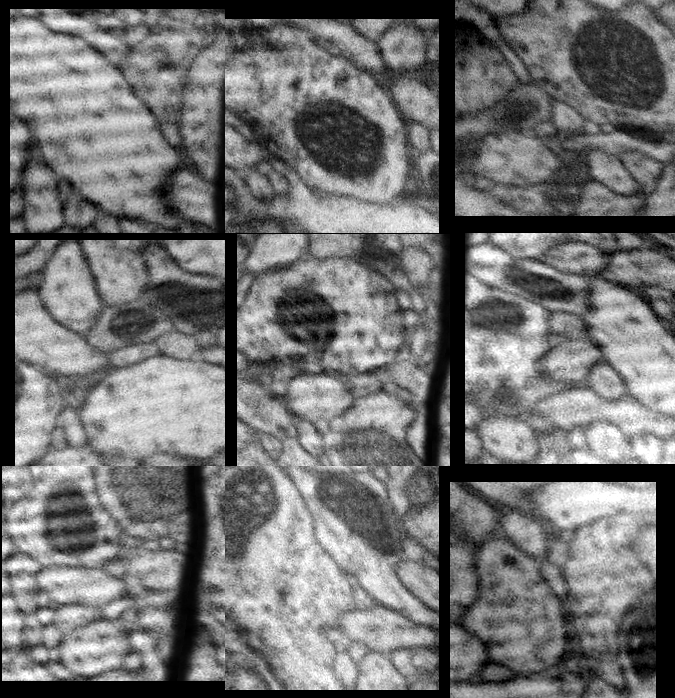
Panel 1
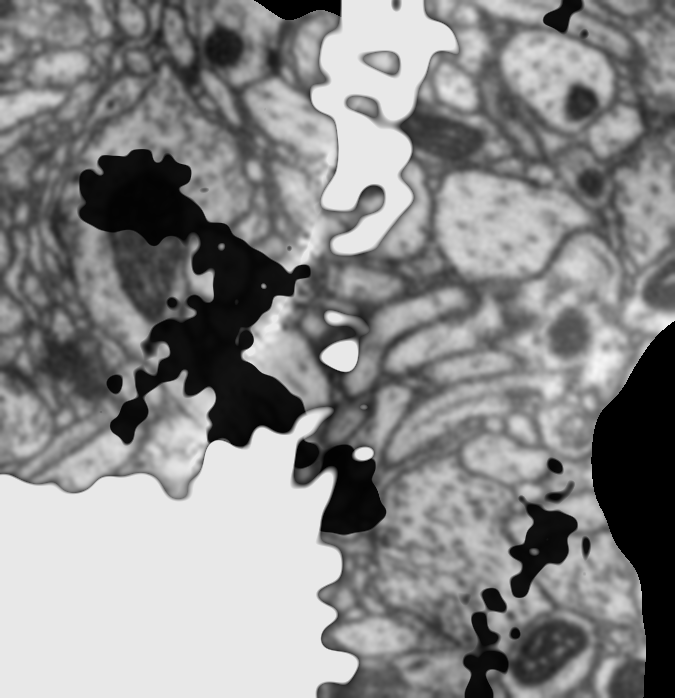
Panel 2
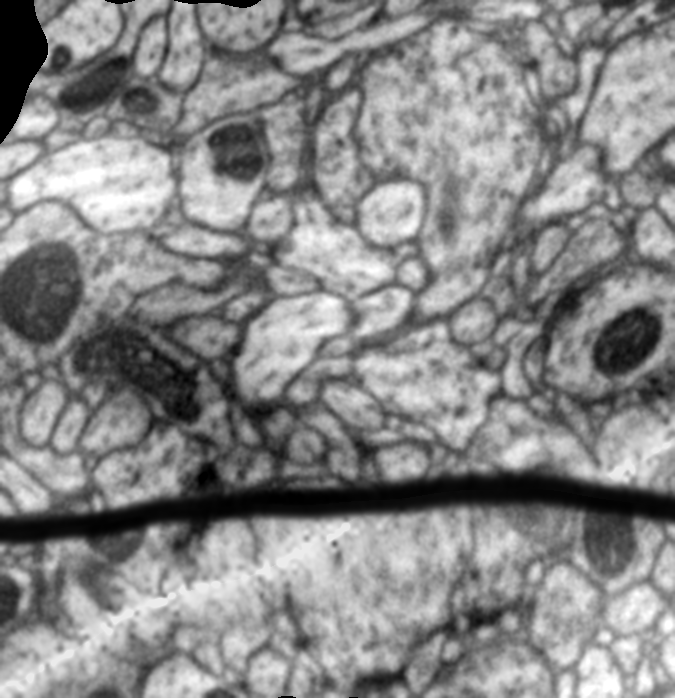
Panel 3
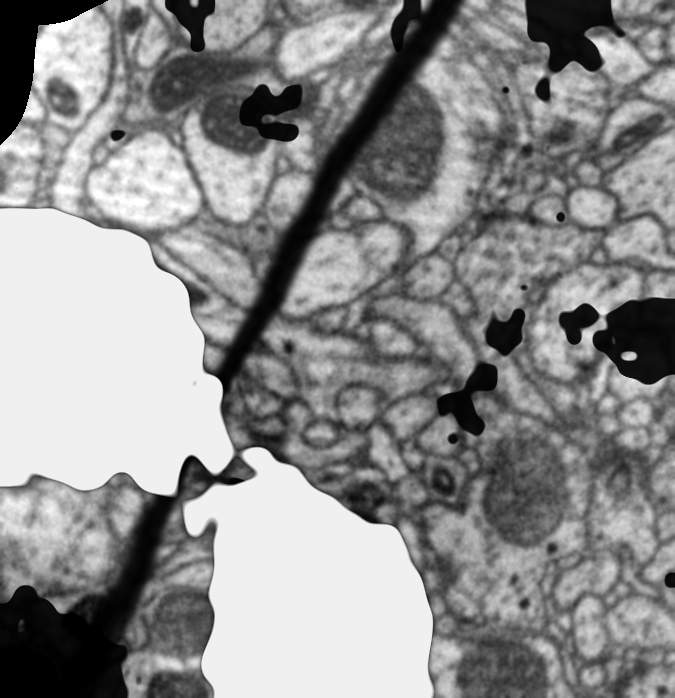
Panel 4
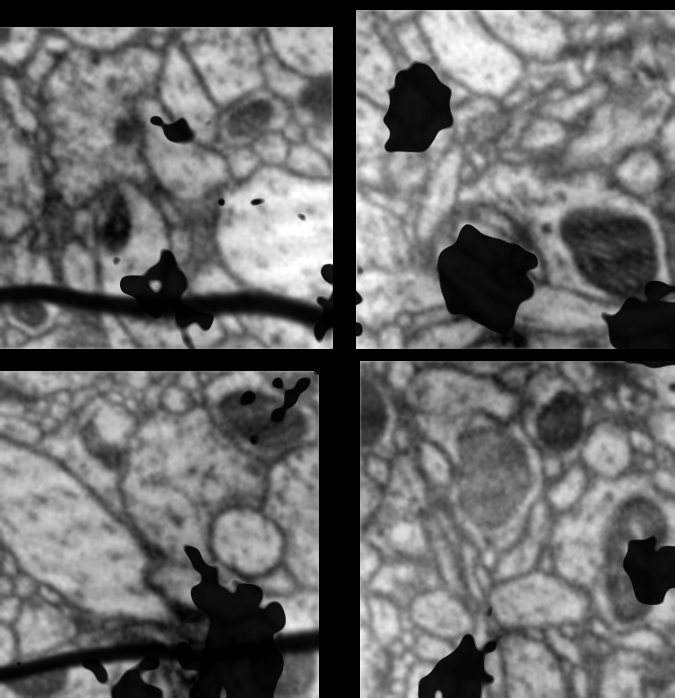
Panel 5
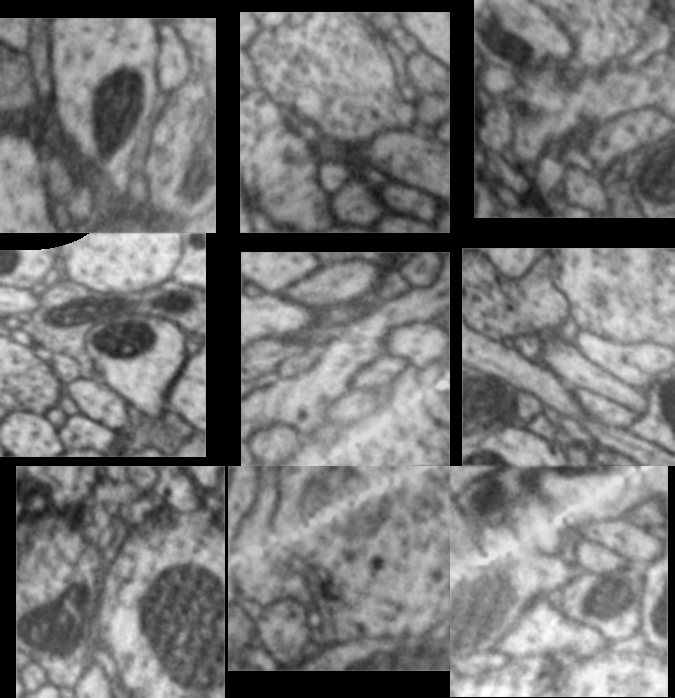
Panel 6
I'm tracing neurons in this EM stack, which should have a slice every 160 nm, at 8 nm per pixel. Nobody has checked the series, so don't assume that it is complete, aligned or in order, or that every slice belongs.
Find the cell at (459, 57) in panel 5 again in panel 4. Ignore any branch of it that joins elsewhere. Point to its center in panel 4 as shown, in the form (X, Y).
(328, 270)

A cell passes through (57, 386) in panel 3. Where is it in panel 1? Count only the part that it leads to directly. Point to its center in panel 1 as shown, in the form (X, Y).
(646, 169)

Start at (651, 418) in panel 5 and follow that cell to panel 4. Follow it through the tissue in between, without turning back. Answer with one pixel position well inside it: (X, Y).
(405, 418)

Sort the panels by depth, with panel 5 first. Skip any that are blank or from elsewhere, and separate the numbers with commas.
5, 1, 3, 2, 4, 6

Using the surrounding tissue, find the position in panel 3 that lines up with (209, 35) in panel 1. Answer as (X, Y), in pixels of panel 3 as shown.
(511, 26)

